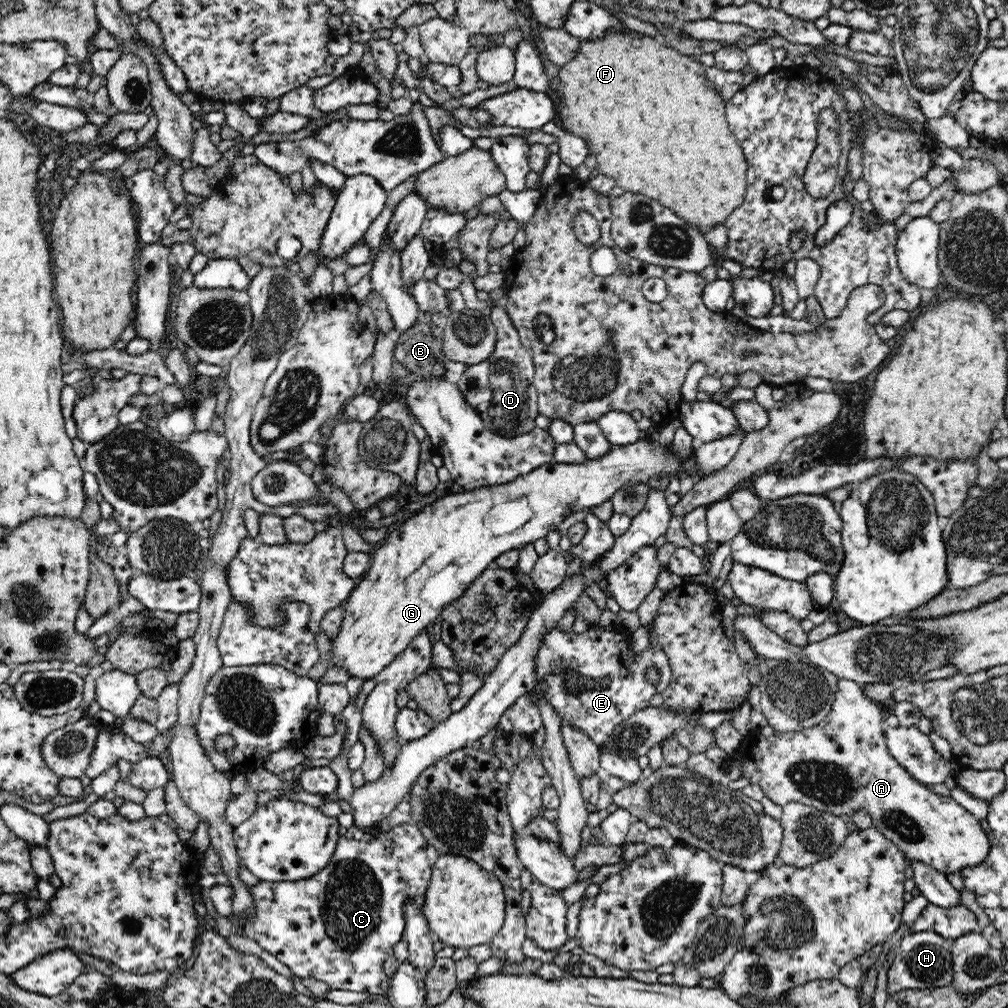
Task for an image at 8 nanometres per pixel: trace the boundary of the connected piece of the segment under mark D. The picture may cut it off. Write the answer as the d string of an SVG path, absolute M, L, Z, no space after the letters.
M468 274L458 286L465 301L465 307L473 310L490 309L489 317L497 330L496 348L483 363L469 365L457 382L460 393L466 402L478 413L484 426L494 434L514 438L526 434L534 428L534 418L539 414L537 408L537 390L533 386L533 360L523 347L519 332L505 306L498 306L488 298L479 300L475 293L473 274Z

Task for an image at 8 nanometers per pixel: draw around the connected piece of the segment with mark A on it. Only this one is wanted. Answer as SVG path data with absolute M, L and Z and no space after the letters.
M840 679L838 682L838 688L833 700L832 708L830 712L824 716L824 719L814 726L802 728L802 730L792 730L780 732L775 730L775 727L769 724L760 727L752 728L748 733L743 735L740 746L734 753L730 753L725 760L725 764L731 763L735 760L739 761L739 777L749 779L749 783L752 785L760 786L764 796L768 797L774 804L783 807L788 803L802 803L806 806L814 807L822 812L827 812L837 817L846 814L846 816L852 816L856 811L866 811L870 817L872 817L873 828L876 828L878 832L884 835L888 840L891 840L896 846L905 854L906 858L913 862L920 861L928 866L934 867L940 872L960 872L962 868L966 866L976 866L980 860L984 860L984 856L988 856L988 834L980 826L979 818L976 818L970 811L962 807L960 803L956 802L951 796L940 796L936 794L928 785L920 784L920 781L916 780L898 760L892 756L892 753L888 750L885 743L885 723L886 715L885 709L878 702L868 699L856 682L850 680Z

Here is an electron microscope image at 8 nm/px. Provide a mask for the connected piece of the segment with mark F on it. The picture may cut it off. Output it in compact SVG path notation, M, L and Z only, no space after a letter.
M629 28L606 30L600 38L594 38L594 40L579 39L578 41L580 41L580 50L576 52L576 56L572 60L568 60L567 64L560 67L559 71L561 95L564 97L563 110L567 115L564 127L567 131L585 141L589 154L596 157L598 170L615 179L617 186L625 191L646 194L654 200L660 201L662 205L672 209L680 218L684 218L684 221L695 224L695 227L702 232L714 224L723 224L726 218L744 201L748 164L744 162L742 148L737 144L736 138L729 130L725 114L725 101L708 81L705 66L700 61L690 59L688 55L684 55L672 47L659 44L650 35L646 36Z

